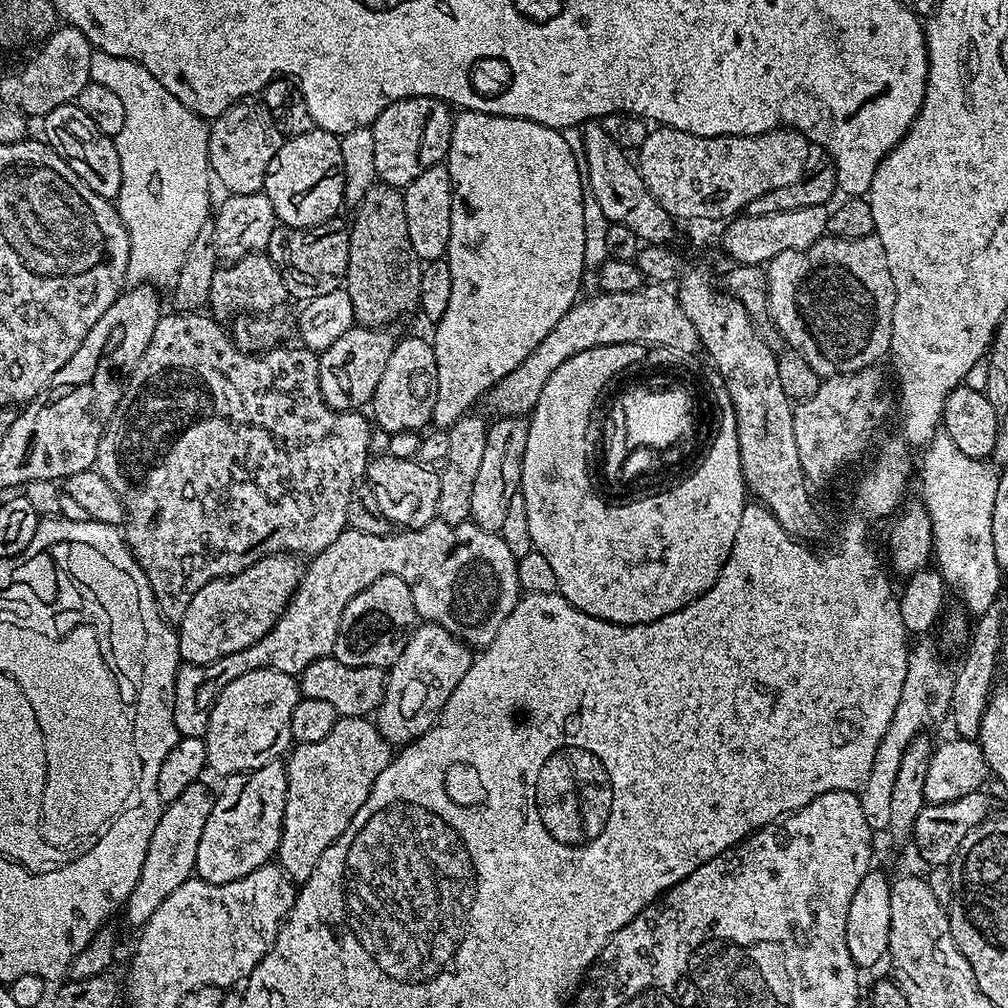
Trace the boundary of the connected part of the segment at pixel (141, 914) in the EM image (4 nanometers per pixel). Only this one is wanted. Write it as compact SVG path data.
M197 781L188 786L161 811L159 819L156 820L142 874L139 875L134 890L128 895L124 907L124 915L126 914L134 928L143 927L158 906L195 873L199 839L202 838L203 827L210 818L215 800L213 791L203 784Z

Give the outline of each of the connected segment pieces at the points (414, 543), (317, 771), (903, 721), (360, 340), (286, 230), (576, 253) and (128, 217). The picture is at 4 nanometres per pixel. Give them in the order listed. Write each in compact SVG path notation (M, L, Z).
M437 518L421 528L393 530L387 536L362 534L357 528L349 526L342 534L338 534L338 538L334 538L334 542L330 542L330 546L326 546L326 550L315 553L309 559L312 561L309 562L308 568L306 564L303 569L296 593L288 601L288 606L278 618L278 622L261 640L209 664L181 663L180 669L176 672L174 698L176 729L180 731L181 737L203 737L204 728L210 718L210 710L220 696L221 690L230 686L234 678L242 678L242 674L250 670L273 668L296 676L304 672L306 666L310 666L310 662L333 655L346 606L358 593L366 590L366 586L370 586L383 576L401 576L406 586L410 586L416 614L421 621L442 626L473 649L483 650L490 642L494 642L506 618L510 618L514 606L520 601L522 593L518 582L517 559L517 556L510 554L510 546L506 546L499 532L487 532L471 522L448 524L445 520Z
M342 716L337 719L334 730L319 742L296 744L287 753L288 789L286 790L286 810L282 818L280 845L275 854L281 868L293 882L303 882L314 874L314 866L326 854L326 850L350 826L354 814L362 810L362 802L370 794L378 774L386 770L394 755L393 745L377 730L371 719L362 716Z
M913 645L909 649L901 697L898 698L894 716L879 742L878 750L875 751L874 764L867 782L859 793L860 812L864 814L869 831L877 834L887 828L890 822L892 788L903 754L911 741L923 731L921 729L929 722L930 714L938 718L949 711L953 677L951 670L949 672L947 666L940 661L939 654L930 645Z
M353 326L334 342L320 357L320 389L322 398L329 408L336 412L360 410L371 401L374 390L386 370L386 362L390 362L390 354L394 350L397 337L391 336L388 330L380 328L361 328Z
M333 218L315 224L313 228L292 228L288 224L280 224L274 234L270 234L266 255L274 262L293 301L307 302L322 298L322 294L345 287L344 279L350 262L349 231L345 221L343 224L340 218Z
M460 110L452 121L452 137L446 157L446 167L452 179L452 213L450 214L450 242L446 259L450 266L450 302L440 320L435 321L436 333L430 336L434 358L438 362L438 394L434 402L431 423L437 429L447 430L451 424L469 411L476 399L485 397L494 385L510 370L517 368L558 326L558 318L566 314L581 295L580 283L586 279L584 255L586 254L586 234L582 226L582 198L586 191L586 180L582 175L582 164L578 152L568 145L563 131L547 128L533 120L523 120L517 116L495 116L489 112L469 112Z
M93 51L90 81L106 86L106 90L114 90L114 94L122 98L122 106L126 106L126 122L114 137L118 158L122 162L122 186L114 203L130 238L127 279L132 282L151 282L156 286L161 286L167 280L168 283L175 281L186 250L190 250L198 230L209 223L210 209L213 207L212 196L208 193L209 121L205 117L195 116L186 106L182 106L182 102L178 102L178 98L174 98L174 94L170 94L170 90L166 90L166 86L162 86L162 82L158 82L150 70L146 70L146 66L130 58Z

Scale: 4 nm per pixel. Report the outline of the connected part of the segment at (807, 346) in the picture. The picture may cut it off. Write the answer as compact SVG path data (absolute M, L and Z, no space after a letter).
M825 234L818 242L814 242L808 248L795 252L794 250L782 250L774 259L769 260L767 265L768 274L768 298L769 312L775 324L775 331L785 340L787 347L797 352L806 362L810 362L810 368L822 378L830 376L845 376L851 372L857 372L863 368L873 367L877 362L889 355L888 347L892 337L892 315L894 314L894 278L890 278L890 270L886 266L886 254L882 250L882 242L875 234L866 238L854 238L843 240L831 234Z

